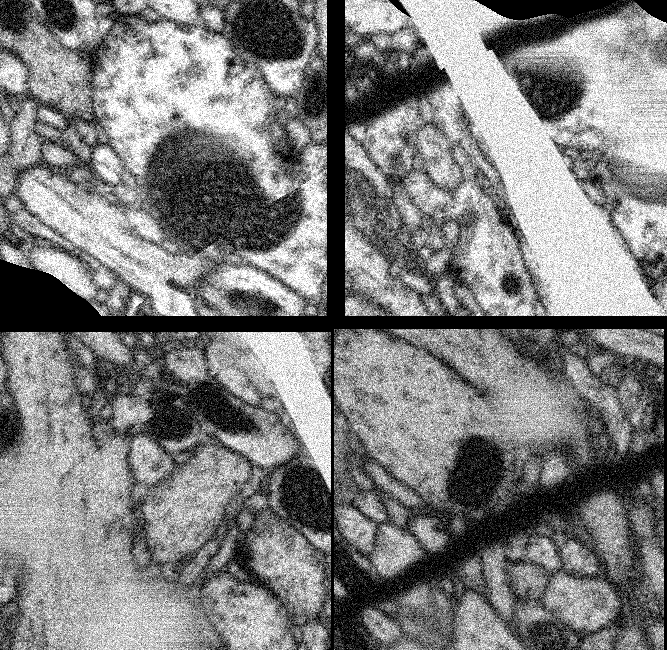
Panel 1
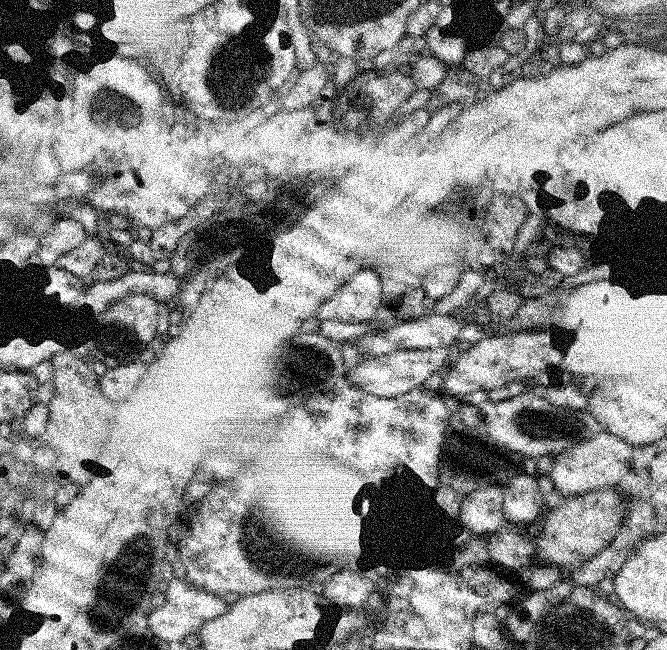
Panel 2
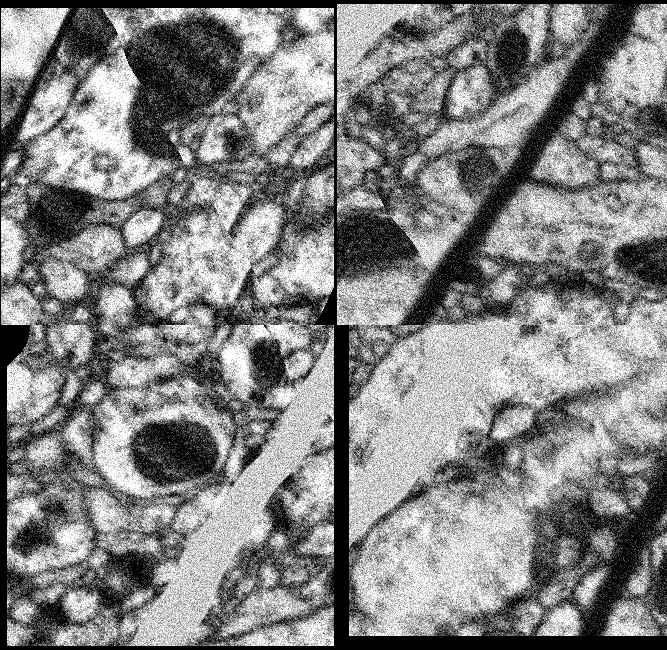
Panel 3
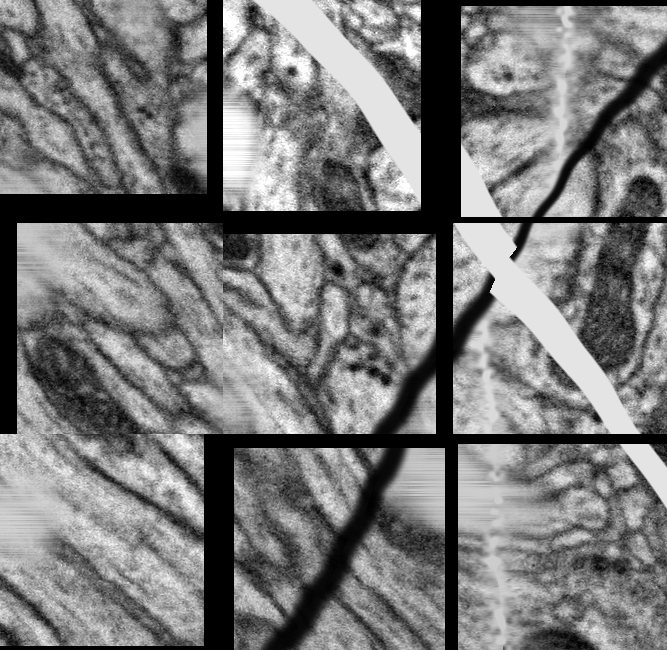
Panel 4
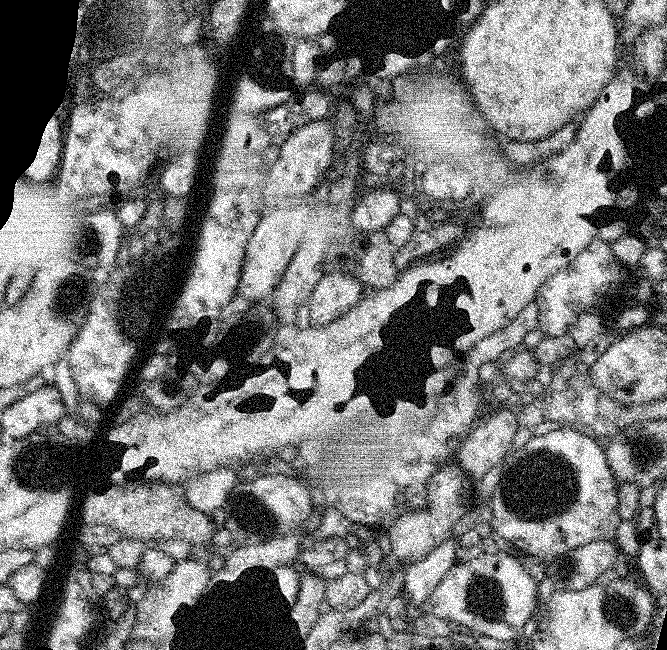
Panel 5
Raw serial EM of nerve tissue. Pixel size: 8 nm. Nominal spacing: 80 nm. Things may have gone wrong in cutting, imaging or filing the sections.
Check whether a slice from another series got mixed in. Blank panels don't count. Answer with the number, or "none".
4

